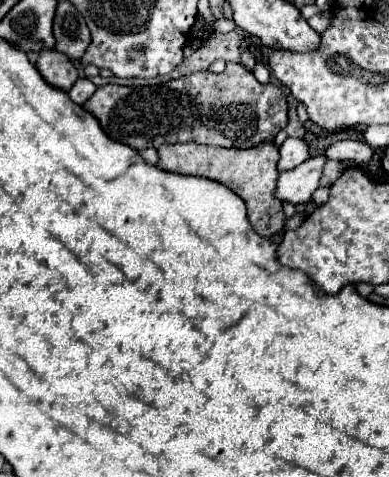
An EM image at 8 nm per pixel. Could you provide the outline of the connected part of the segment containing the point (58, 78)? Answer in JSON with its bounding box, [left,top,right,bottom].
[36,49,78,91]

